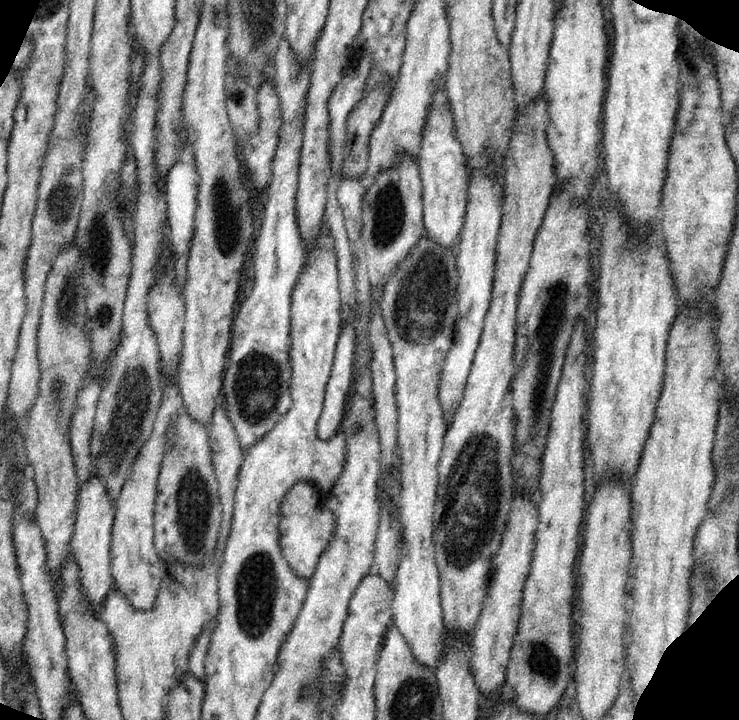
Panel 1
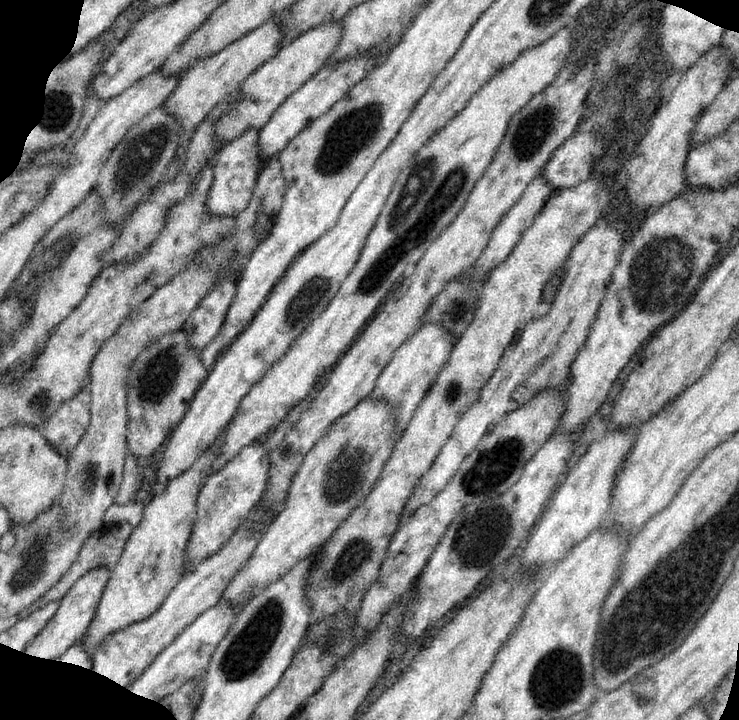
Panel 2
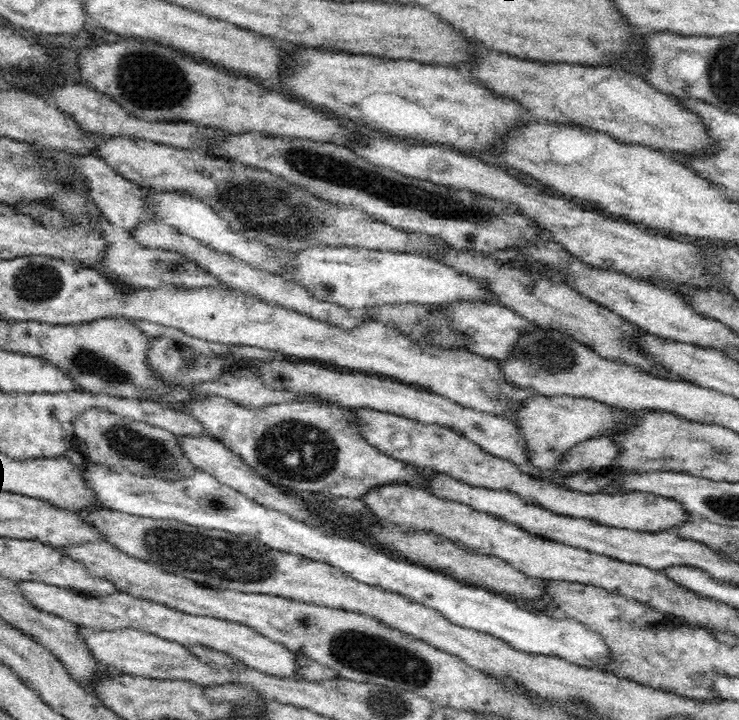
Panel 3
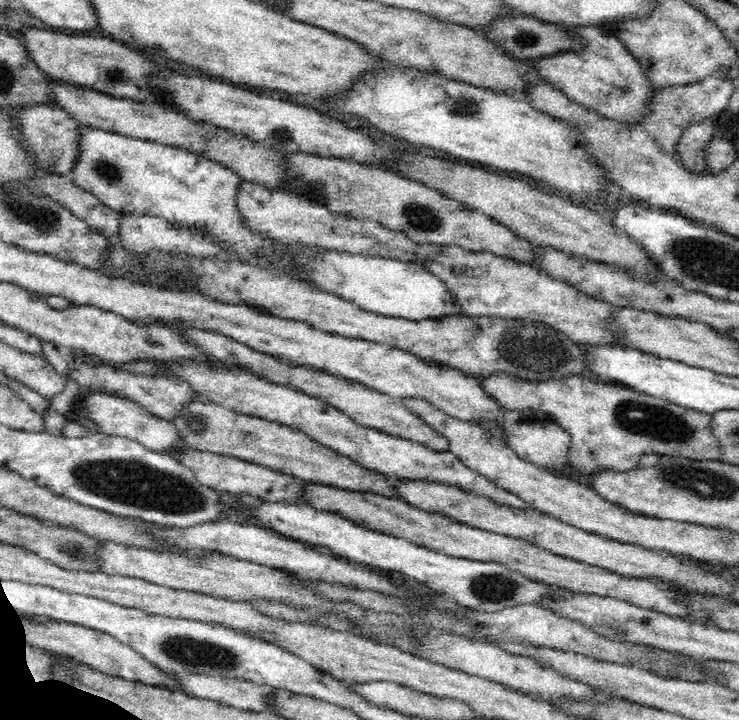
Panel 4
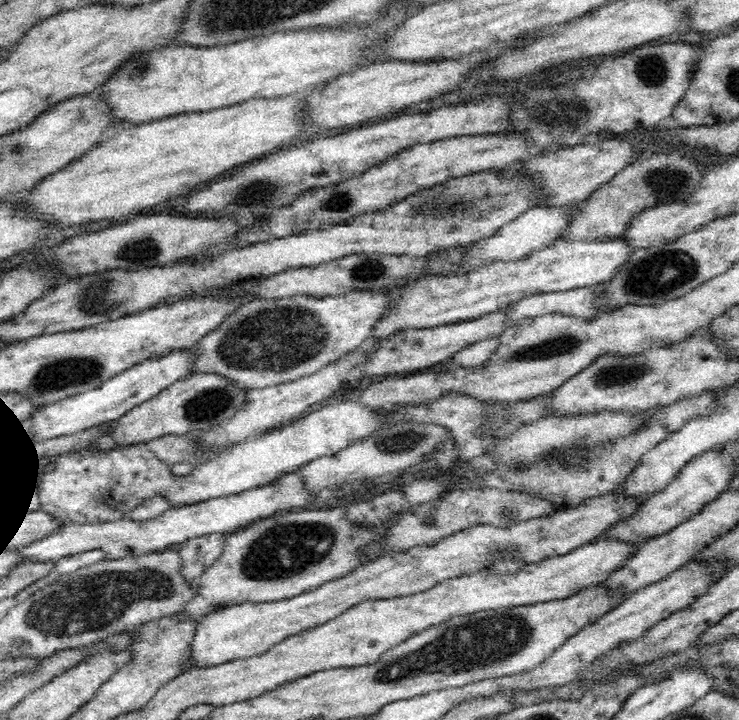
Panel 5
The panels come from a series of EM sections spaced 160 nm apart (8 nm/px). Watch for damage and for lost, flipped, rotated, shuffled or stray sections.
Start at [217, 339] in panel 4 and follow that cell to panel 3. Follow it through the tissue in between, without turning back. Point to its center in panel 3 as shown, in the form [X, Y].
[447, 450]

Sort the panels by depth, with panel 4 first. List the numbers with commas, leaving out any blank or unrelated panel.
4, 3, 1, 5, 2

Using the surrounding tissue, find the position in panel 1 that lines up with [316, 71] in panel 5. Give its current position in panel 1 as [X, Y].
[654, 427]

